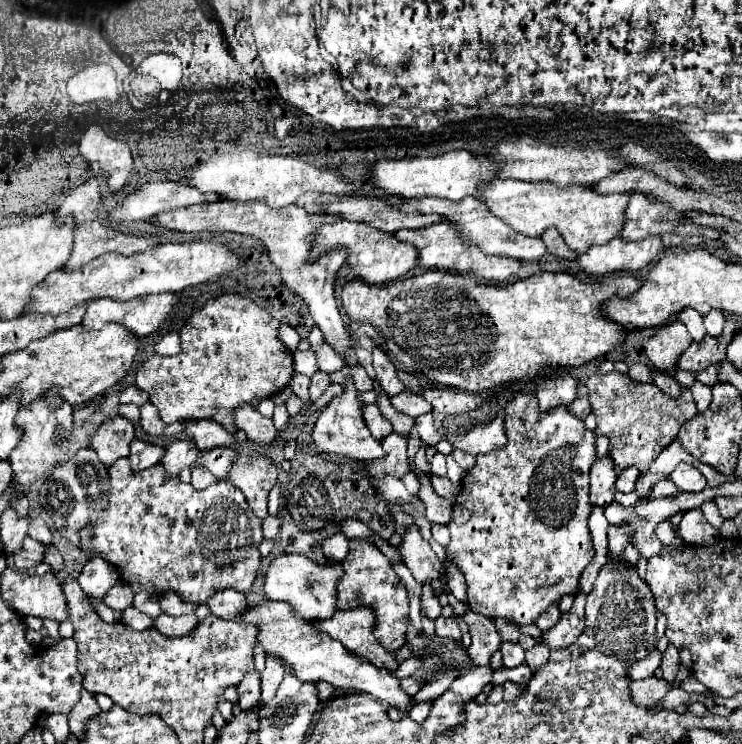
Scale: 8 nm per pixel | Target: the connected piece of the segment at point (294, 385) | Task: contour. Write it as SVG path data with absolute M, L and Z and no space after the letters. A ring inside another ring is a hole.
M294 373L292 380L290 380L290 384L288 384L290 392L294 392L294 394L304 402L304 404L310 402L309 387L310 378L301 373Z

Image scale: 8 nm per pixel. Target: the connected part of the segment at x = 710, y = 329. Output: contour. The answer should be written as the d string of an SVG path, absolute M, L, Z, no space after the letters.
M710 310L704 316L704 326L710 336L720 336L724 330L724 322L726 322L726 314L722 310Z

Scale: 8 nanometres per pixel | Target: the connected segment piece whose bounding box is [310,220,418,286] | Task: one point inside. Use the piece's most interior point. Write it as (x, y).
(377, 256)

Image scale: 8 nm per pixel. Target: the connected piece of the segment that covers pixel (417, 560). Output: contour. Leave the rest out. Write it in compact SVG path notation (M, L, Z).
M416 526L408 528L408 534L404 536L400 550L402 550L404 558L408 560L408 570L420 584L440 578L442 564L440 564L438 556L432 552L430 544L420 536Z

